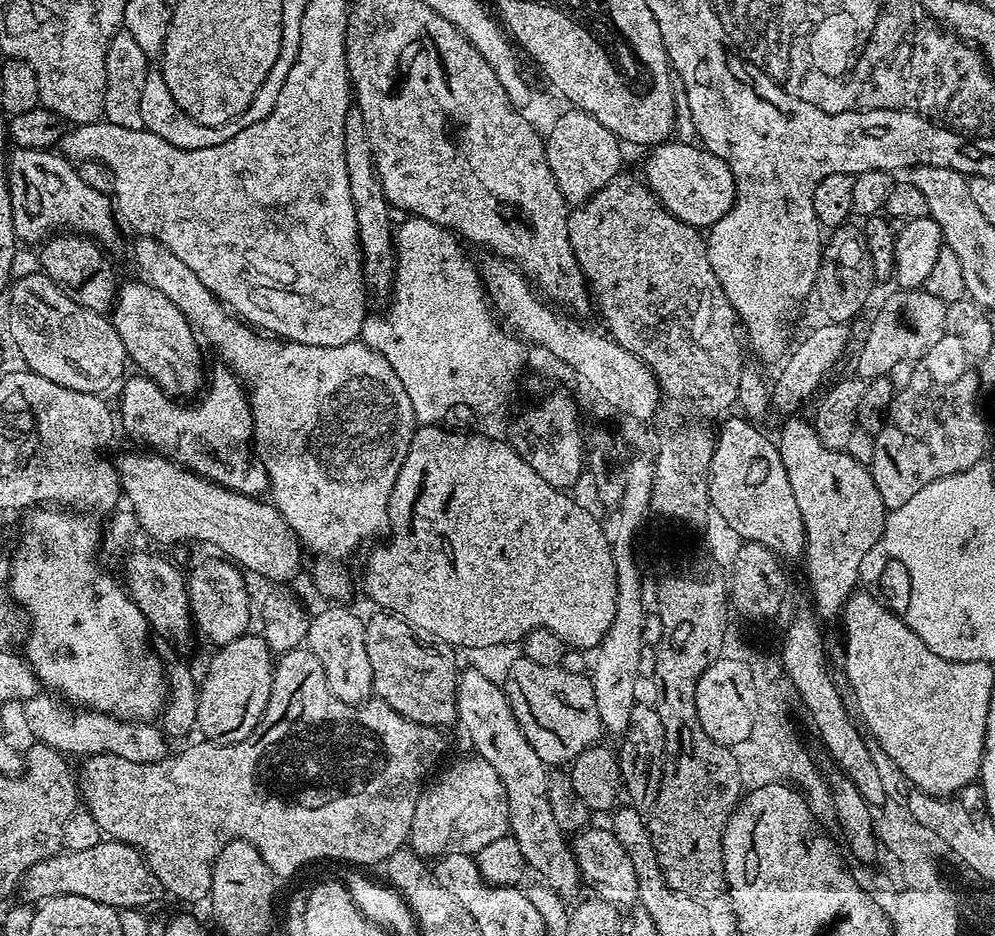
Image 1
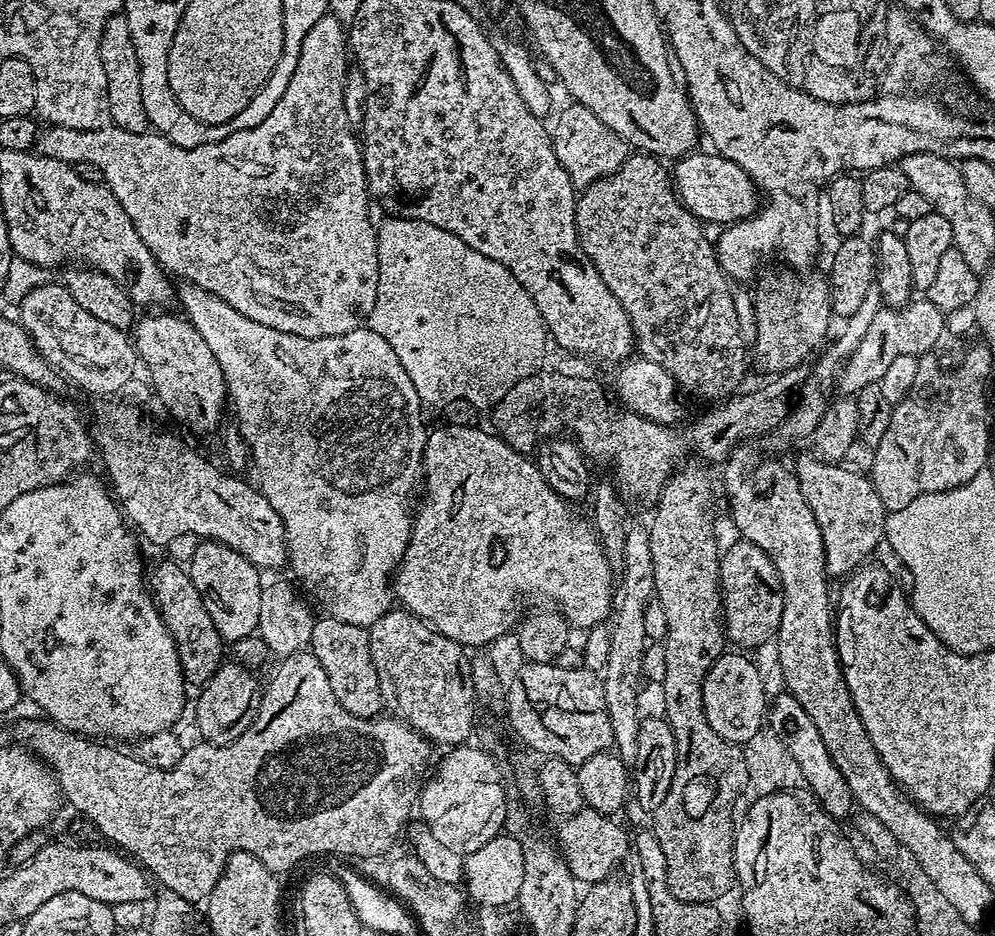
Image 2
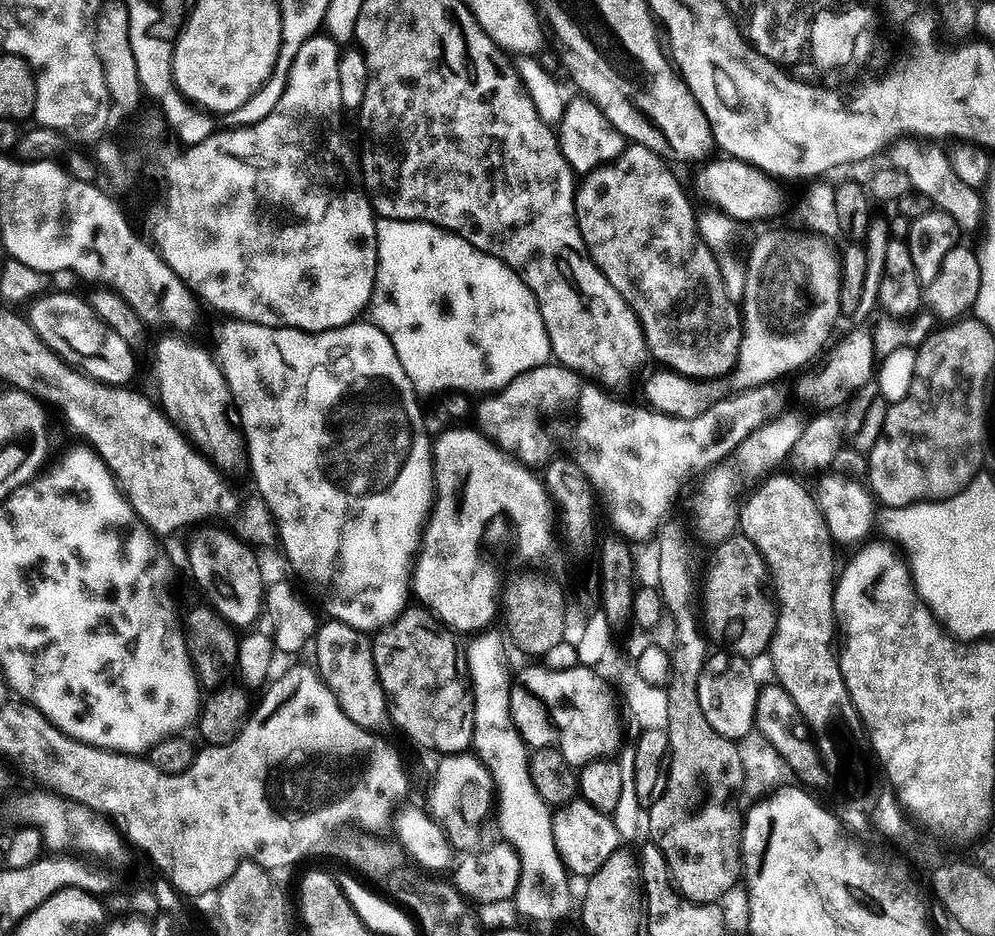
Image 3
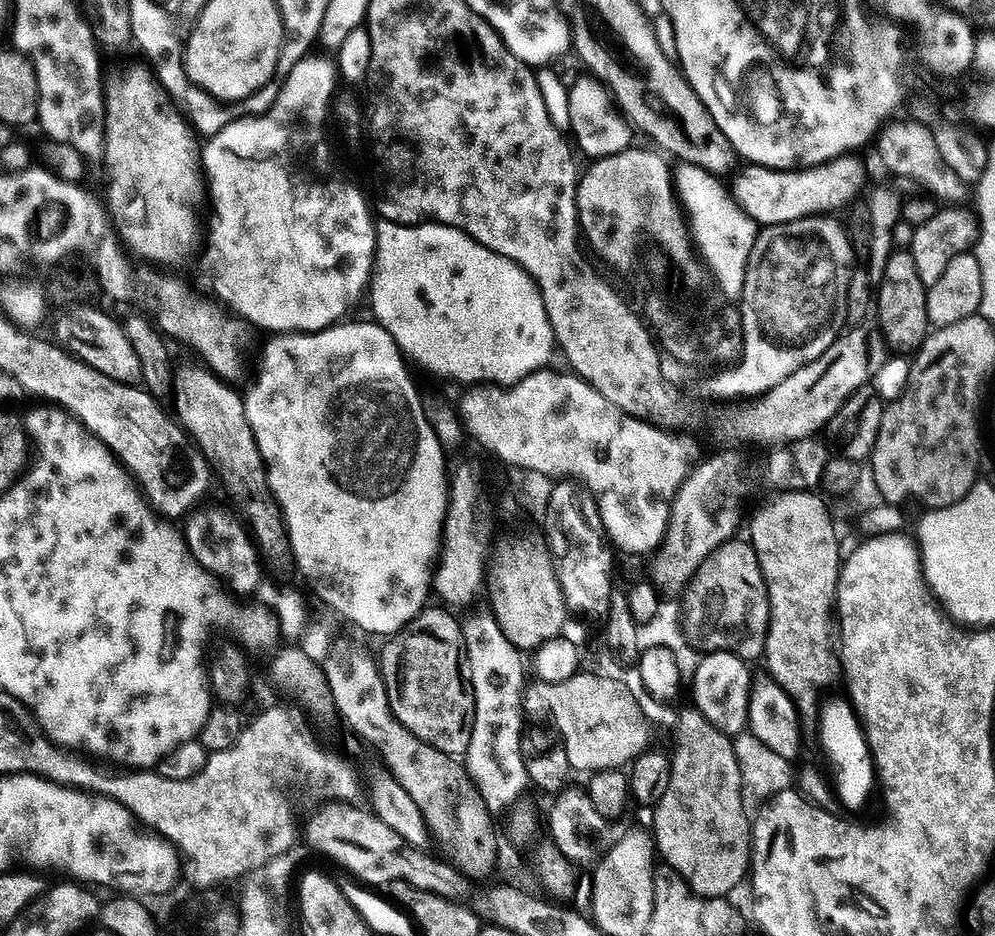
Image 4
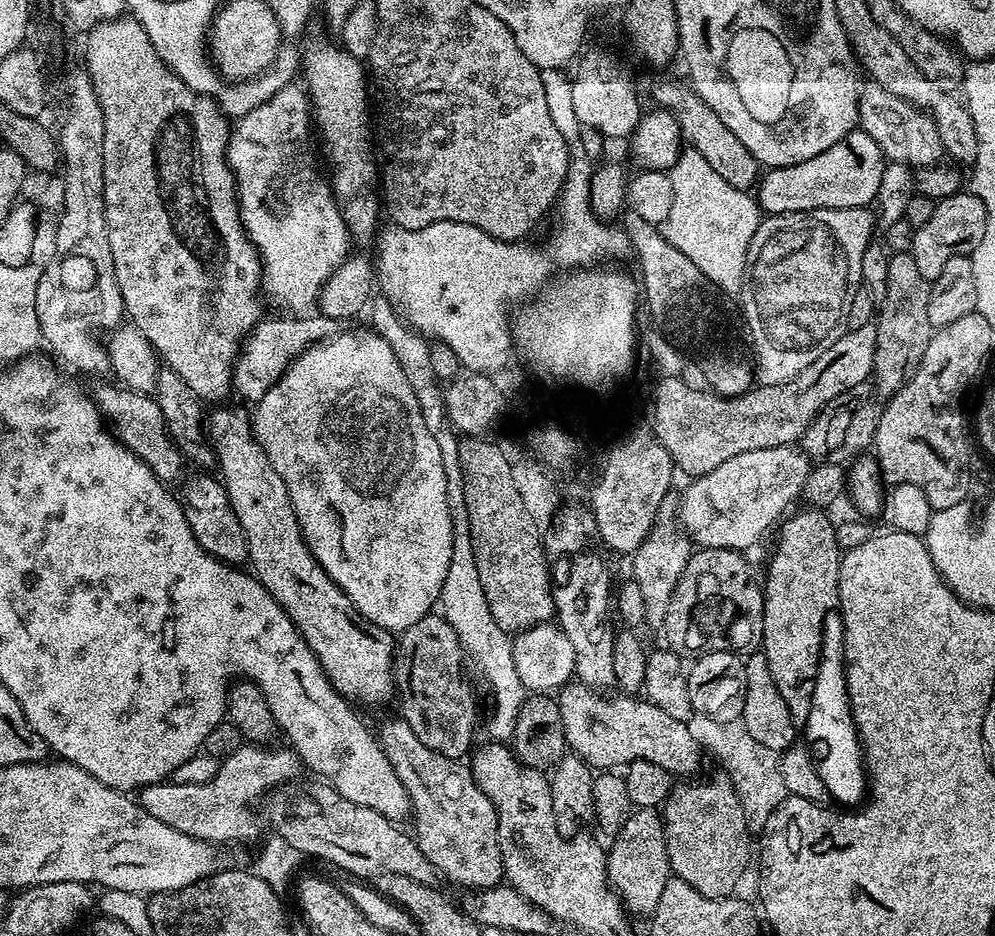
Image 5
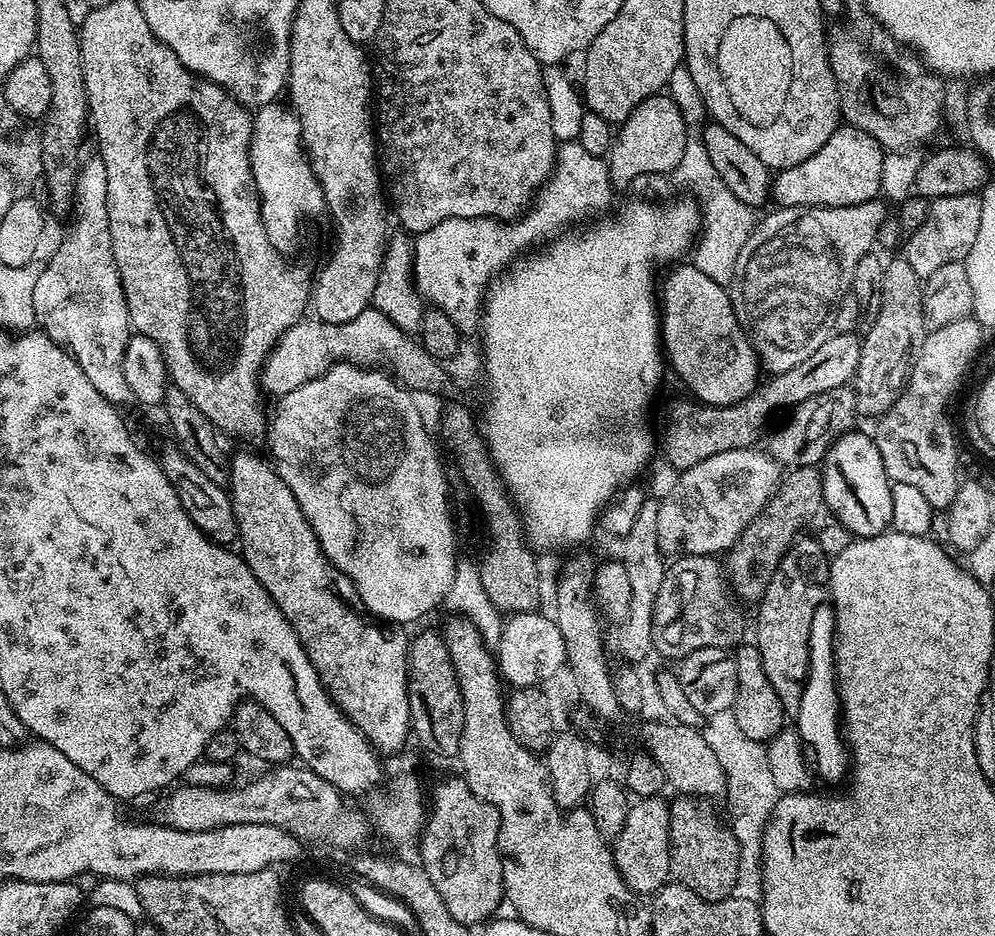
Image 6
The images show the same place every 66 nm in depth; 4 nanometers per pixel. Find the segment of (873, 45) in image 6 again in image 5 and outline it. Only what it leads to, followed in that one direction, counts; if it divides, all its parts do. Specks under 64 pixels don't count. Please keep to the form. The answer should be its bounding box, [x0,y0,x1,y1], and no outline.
[859,95,945,168]

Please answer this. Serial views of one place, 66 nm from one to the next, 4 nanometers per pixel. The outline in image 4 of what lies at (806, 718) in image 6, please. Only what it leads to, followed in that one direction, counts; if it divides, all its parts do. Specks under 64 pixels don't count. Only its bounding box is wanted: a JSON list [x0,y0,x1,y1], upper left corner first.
[815,697,876,810]

